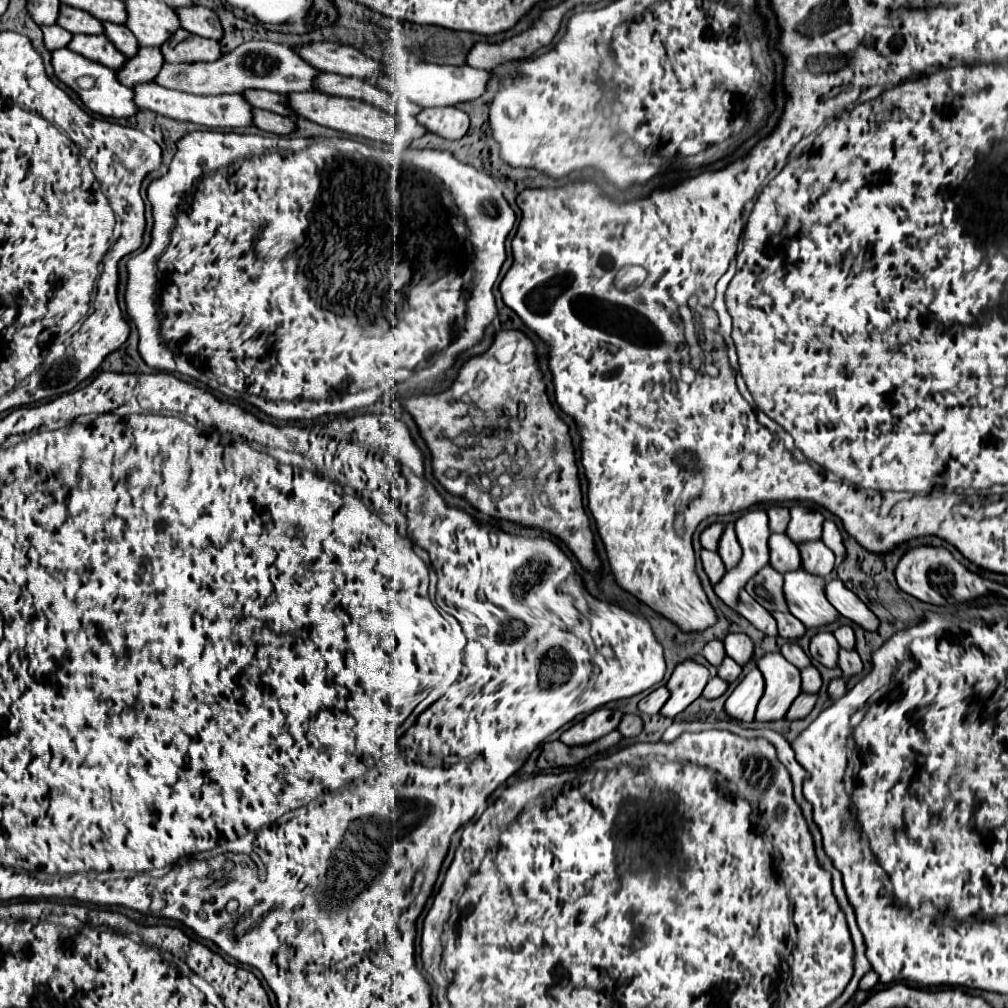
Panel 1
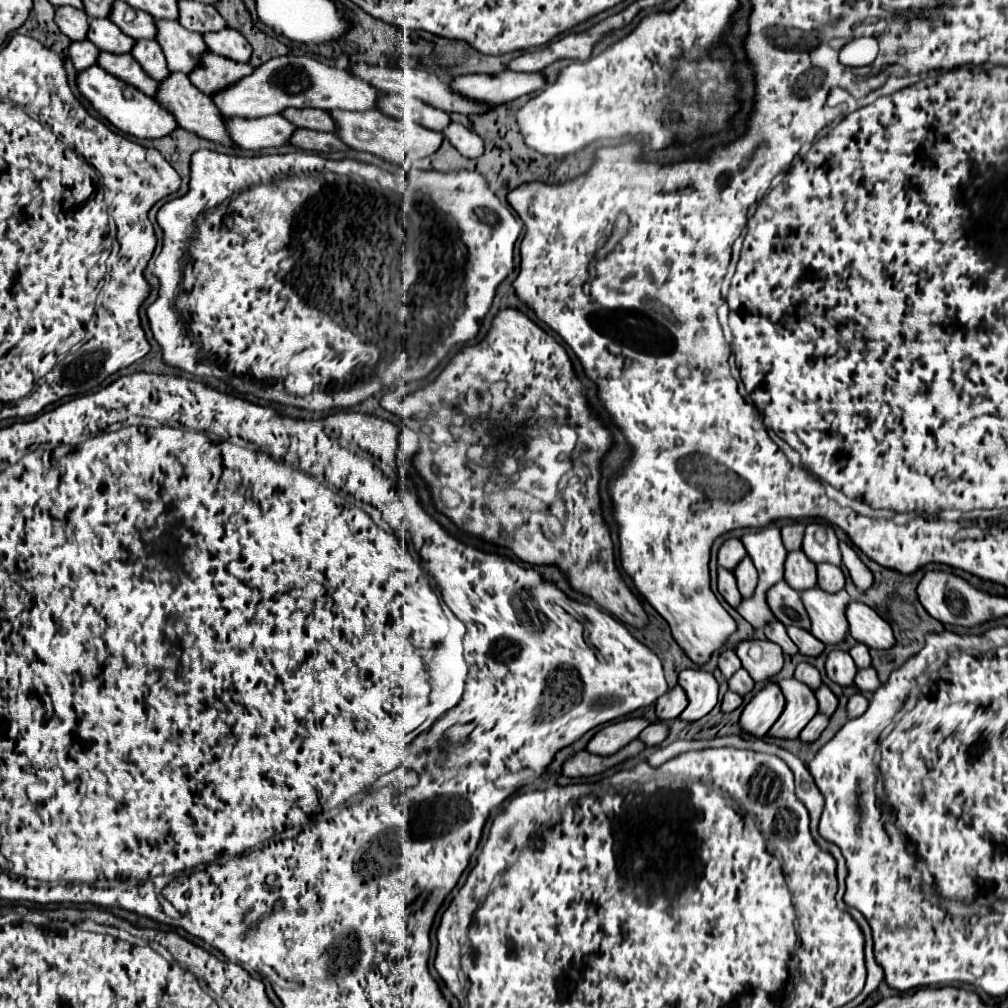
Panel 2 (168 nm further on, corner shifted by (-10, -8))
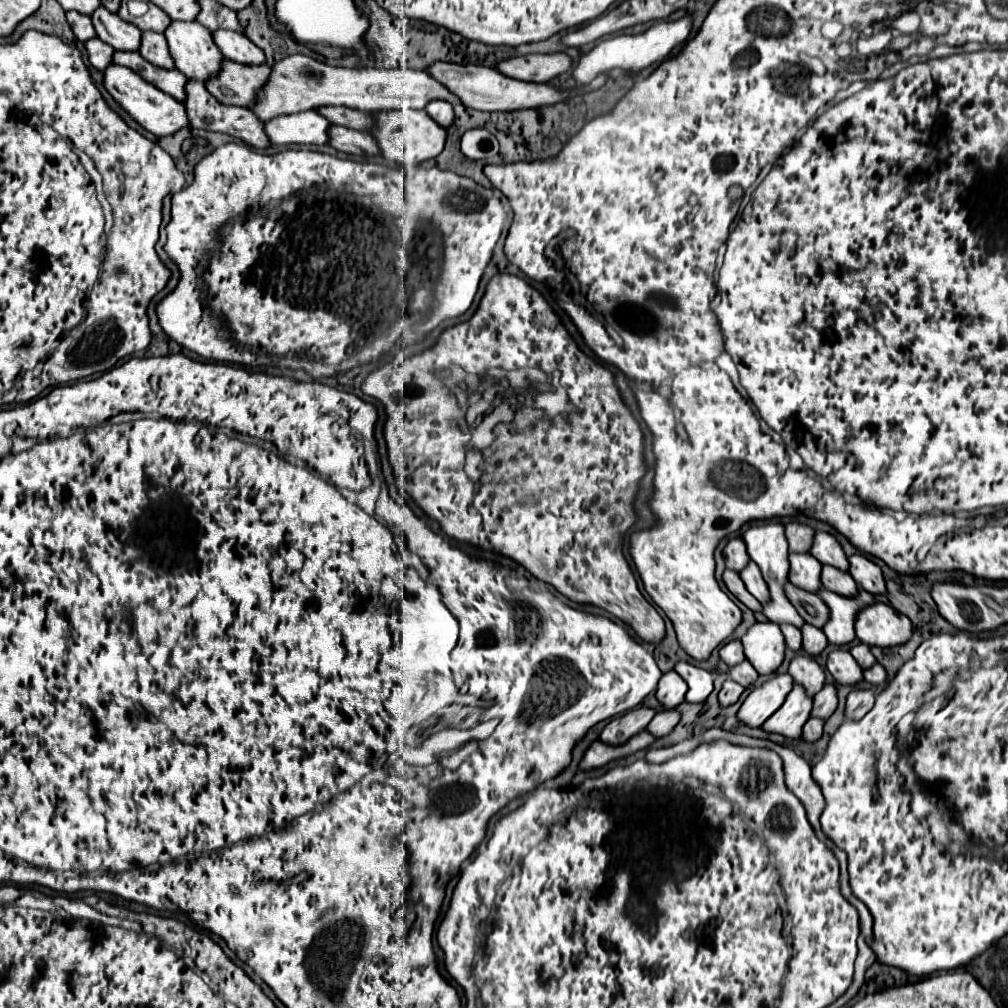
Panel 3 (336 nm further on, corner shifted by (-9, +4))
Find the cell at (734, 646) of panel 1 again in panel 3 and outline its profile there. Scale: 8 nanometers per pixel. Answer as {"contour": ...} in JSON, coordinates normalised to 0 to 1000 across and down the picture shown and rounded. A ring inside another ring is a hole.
{"contour":[[[748,618],[736,632],[738,650],[752,670],[768,668],[778,654],[778,632],[770,618]]]}

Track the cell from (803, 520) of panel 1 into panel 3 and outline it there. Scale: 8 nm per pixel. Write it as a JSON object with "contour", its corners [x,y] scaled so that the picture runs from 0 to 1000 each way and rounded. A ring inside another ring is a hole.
{"contour":[[[810,527],[808,529],[808,541],[804,545],[804,549],[815,559],[815,561],[825,561],[831,563],[835,566],[841,564],[841,555],[833,543],[833,539],[829,537],[827,531],[819,529],[819,527]]]}

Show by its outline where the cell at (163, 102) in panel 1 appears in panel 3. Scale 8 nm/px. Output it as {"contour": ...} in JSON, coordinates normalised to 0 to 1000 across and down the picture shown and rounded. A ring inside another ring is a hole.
{"contour":[[[304,110],[304,112],[290,112],[284,116],[272,116],[272,120],[262,120],[262,130],[266,134],[266,138],[272,144],[321,144],[325,140],[325,130],[327,120],[321,118],[319,114],[315,114],[313,110]]]}

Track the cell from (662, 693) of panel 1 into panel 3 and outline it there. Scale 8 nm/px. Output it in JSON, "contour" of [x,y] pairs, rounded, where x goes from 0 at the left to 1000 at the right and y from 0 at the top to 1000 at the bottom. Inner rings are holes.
{"contour":[[[663,666],[657,670],[655,678],[653,678],[653,686],[651,686],[651,693],[661,701],[661,703],[669,703],[679,695],[681,689],[681,676],[677,672],[673,672],[671,666]]]}

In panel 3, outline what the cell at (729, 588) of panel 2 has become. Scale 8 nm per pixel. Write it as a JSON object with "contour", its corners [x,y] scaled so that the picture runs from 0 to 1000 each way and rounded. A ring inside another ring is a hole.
{"contour":[[[720,564],[718,570],[716,570],[716,574],[718,574],[722,586],[724,586],[732,596],[736,596],[736,598],[738,598],[742,604],[746,604],[746,606],[754,606],[754,598],[740,586],[740,582],[738,582],[738,578],[736,578],[736,574],[734,574],[734,570],[732,570],[730,566]]]}

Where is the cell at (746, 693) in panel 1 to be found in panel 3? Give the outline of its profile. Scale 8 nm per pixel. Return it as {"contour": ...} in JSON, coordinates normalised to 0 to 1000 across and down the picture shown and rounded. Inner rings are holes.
{"contour":[[[782,668],[766,670],[760,678],[748,682],[748,686],[738,693],[732,713],[744,721],[754,721],[778,697],[780,689],[786,686],[786,678],[788,676]]]}

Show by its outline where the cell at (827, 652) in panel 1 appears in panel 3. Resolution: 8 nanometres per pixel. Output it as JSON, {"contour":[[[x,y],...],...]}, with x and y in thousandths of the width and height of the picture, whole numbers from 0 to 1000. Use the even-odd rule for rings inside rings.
{"contour":[[[827,644],[821,650],[819,664],[825,668],[825,672],[831,678],[849,680],[851,676],[855,676],[855,664],[849,658],[849,654],[843,650],[843,646],[839,646],[839,644]]]}

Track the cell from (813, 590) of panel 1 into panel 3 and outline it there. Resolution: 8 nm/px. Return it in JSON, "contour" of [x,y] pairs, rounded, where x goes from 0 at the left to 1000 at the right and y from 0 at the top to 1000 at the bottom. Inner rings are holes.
{"contour":[[[815,582],[812,584],[812,592],[815,592],[815,596],[819,596],[819,602],[823,604],[823,612],[815,622],[821,636],[827,640],[839,640],[847,636],[847,612],[855,602],[867,596],[867,590],[851,584],[847,592],[835,592]]]}

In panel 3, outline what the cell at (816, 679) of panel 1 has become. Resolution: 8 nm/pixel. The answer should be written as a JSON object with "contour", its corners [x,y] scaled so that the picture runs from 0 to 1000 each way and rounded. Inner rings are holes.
{"contour":[[[819,678],[817,684],[813,684],[810,689],[808,689],[808,703],[806,703],[806,711],[815,711],[815,713],[821,713],[827,705],[829,705],[829,699],[831,699],[831,691],[829,691],[829,682]]]}

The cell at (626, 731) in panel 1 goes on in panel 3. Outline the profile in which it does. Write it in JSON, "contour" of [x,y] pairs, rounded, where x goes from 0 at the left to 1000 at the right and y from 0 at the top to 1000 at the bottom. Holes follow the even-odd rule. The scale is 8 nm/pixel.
{"contour":[[[671,703],[657,705],[657,707],[651,707],[651,711],[643,717],[641,725],[647,727],[649,731],[659,731],[673,719],[673,715],[675,715],[675,707]]]}

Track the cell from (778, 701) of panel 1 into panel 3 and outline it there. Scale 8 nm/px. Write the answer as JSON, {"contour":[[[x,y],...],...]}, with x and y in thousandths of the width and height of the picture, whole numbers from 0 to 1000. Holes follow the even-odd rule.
{"contour":[[[788,678],[788,684],[782,688],[778,699],[756,719],[762,727],[774,727],[784,733],[792,733],[796,719],[802,715],[806,705],[806,691],[794,678]]]}

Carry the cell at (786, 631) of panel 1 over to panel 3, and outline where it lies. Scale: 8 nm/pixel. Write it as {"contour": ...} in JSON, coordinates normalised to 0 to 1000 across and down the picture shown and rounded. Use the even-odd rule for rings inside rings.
{"contour":[[[798,618],[798,622],[794,622],[794,626],[796,626],[796,644],[802,650],[812,650],[821,640],[819,630],[812,622],[806,622],[806,620]]]}

